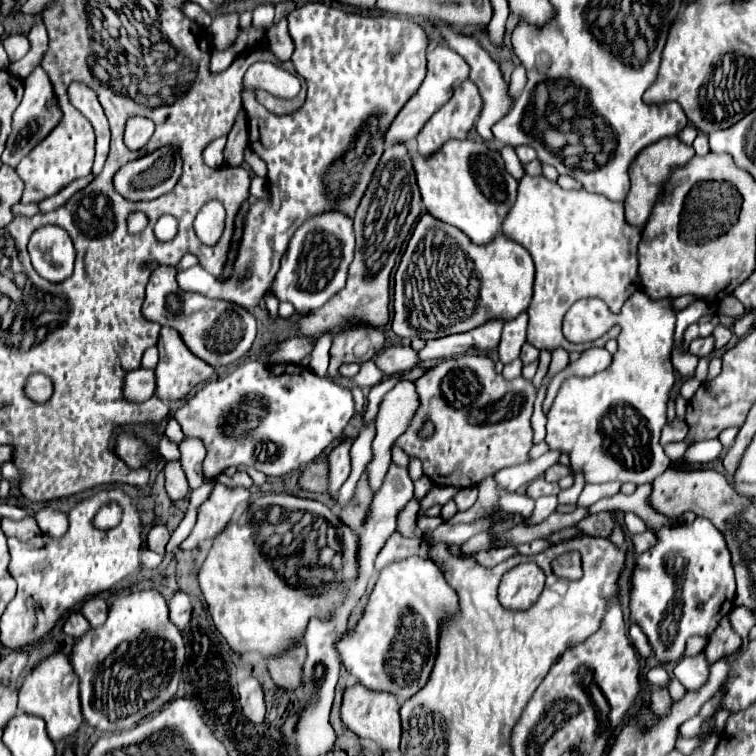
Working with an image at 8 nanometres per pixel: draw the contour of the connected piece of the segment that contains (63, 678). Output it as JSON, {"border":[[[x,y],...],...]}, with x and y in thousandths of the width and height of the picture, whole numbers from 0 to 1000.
{"border":[[[81,862],[67,865],[36,892],[25,913],[25,939],[57,950],[62,958],[62,971],[70,981],[94,974],[107,960],[110,950],[104,934],[104,899],[86,865]]]}

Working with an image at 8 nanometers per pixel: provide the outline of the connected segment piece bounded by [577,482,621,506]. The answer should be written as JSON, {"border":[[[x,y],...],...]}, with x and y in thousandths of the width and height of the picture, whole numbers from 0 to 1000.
{"border":[[[811,638],[811,640],[774,640],[763,669],[782,669],[790,661],[800,659],[803,653],[816,653],[819,646],[821,646],[821,640],[816,640],[816,638]]]}

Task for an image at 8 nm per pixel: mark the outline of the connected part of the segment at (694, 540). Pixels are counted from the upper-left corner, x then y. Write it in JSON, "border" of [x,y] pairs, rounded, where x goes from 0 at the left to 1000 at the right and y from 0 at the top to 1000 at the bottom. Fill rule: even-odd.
{"border":[[[919,685],[917,693],[880,693],[864,701],[864,706],[869,709],[869,720],[840,738],[840,751],[835,759],[832,807],[835,820],[840,820],[858,844],[866,873],[896,876],[903,870],[906,849],[911,841],[940,841],[958,813],[970,804],[972,762],[959,712],[938,688]]]}

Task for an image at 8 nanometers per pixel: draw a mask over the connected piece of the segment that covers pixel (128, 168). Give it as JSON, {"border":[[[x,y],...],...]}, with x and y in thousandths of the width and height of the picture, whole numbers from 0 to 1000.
{"border":[[[218,193],[218,196],[208,196],[176,214],[168,214],[165,220],[160,220],[155,225],[155,230],[149,233],[149,243],[152,251],[160,254],[163,262],[184,267],[184,265],[205,265],[216,257],[221,257],[224,251],[231,249],[231,243],[239,235],[239,222],[242,222],[242,212],[237,204],[234,193]]]}

